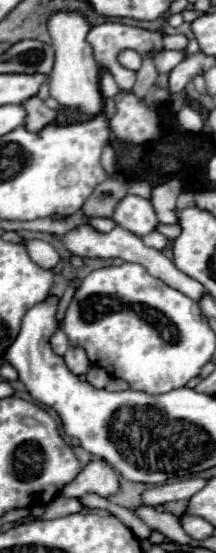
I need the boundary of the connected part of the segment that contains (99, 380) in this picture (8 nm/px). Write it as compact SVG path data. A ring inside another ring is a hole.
M92 365L90 371L86 373L86 381L88 381L92 387L106 387L108 381L110 381L110 375L108 375L104 369L100 369L98 365Z

